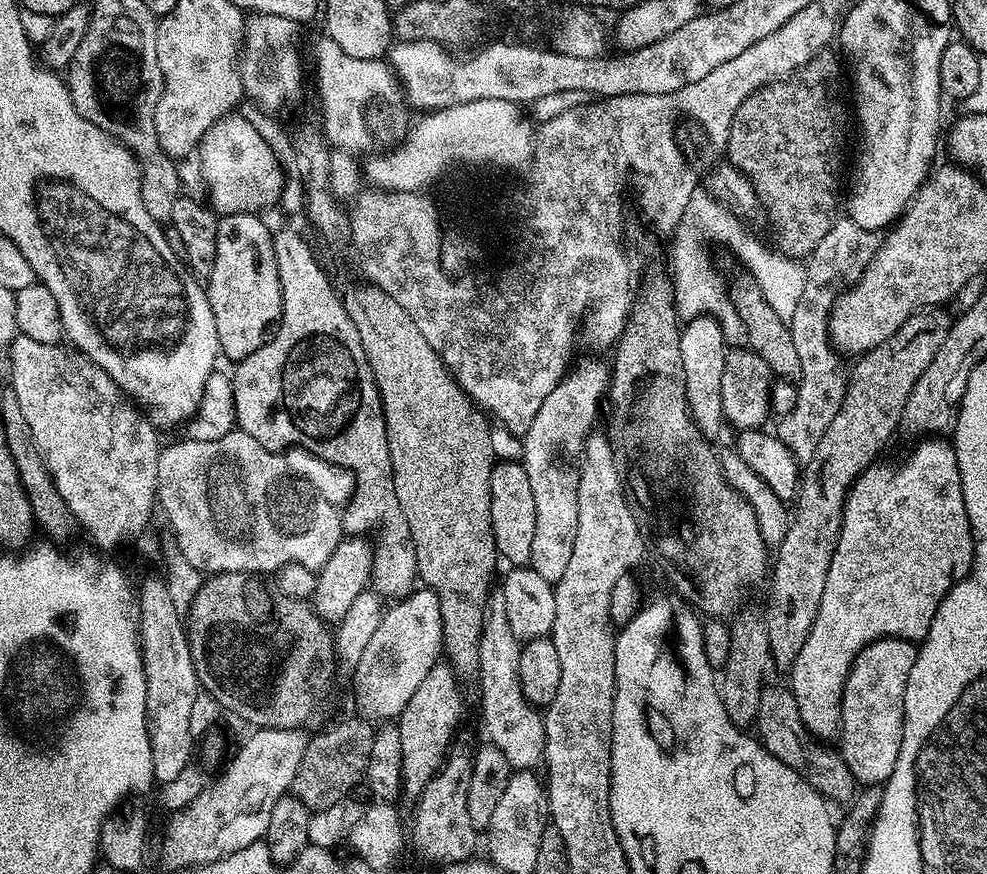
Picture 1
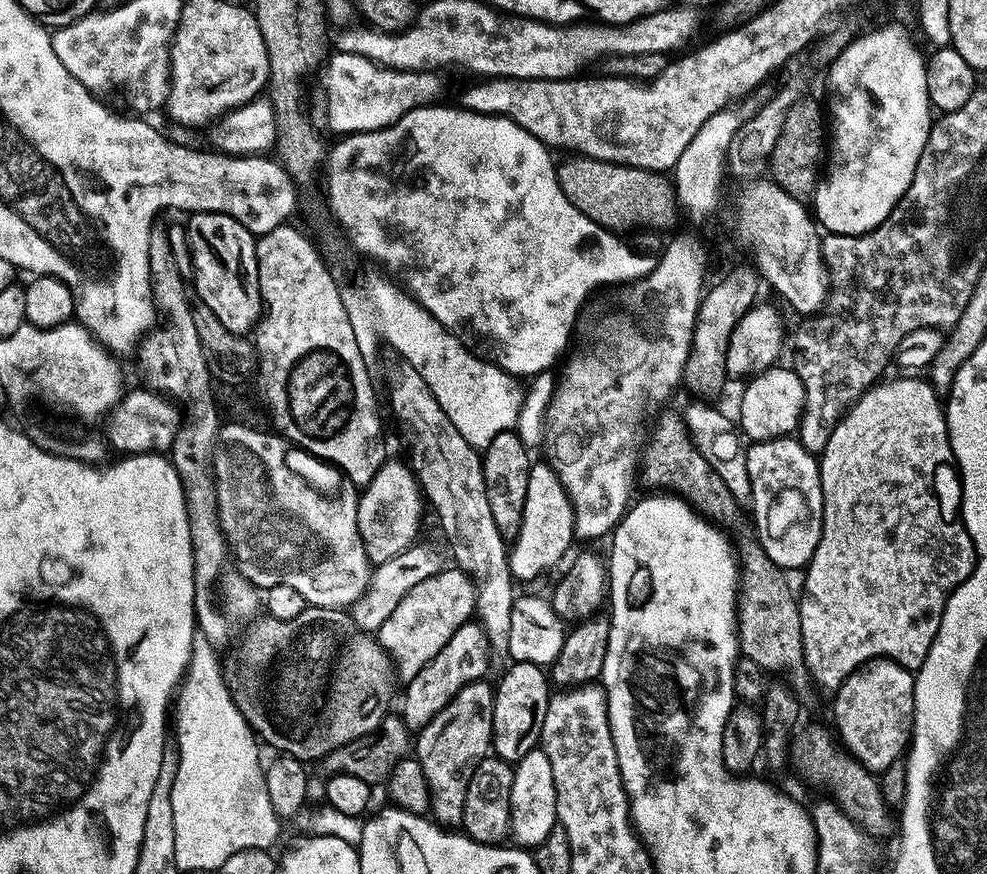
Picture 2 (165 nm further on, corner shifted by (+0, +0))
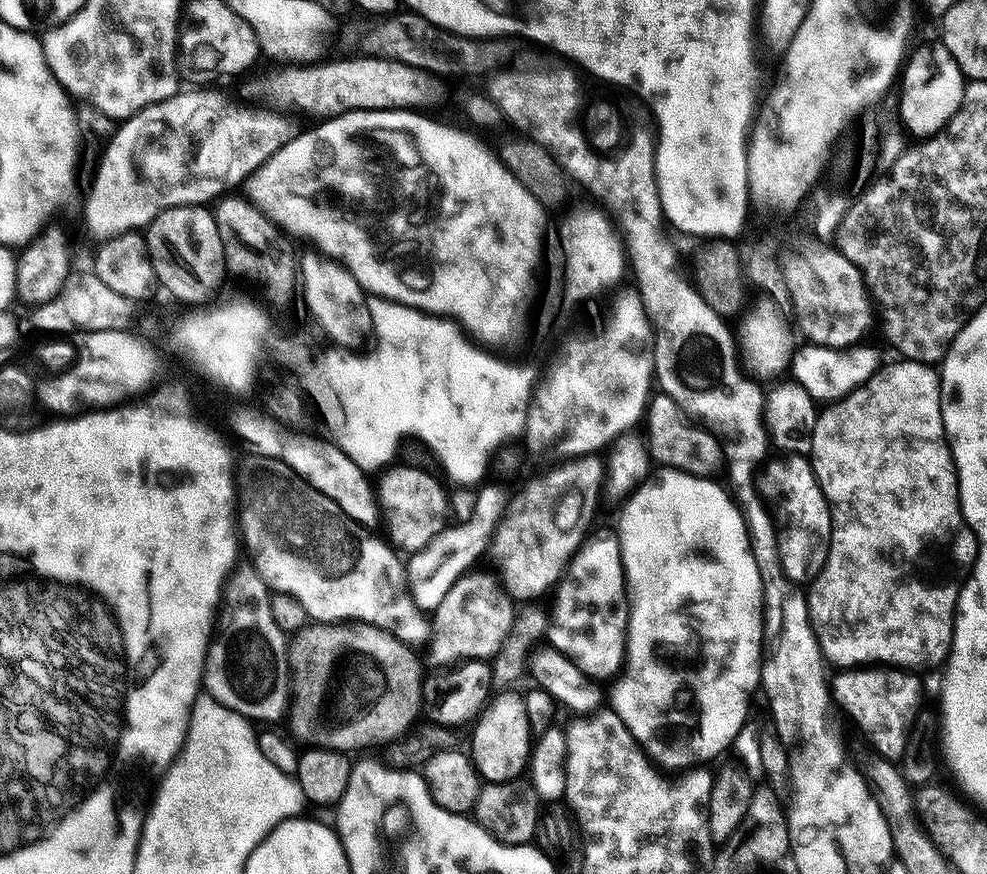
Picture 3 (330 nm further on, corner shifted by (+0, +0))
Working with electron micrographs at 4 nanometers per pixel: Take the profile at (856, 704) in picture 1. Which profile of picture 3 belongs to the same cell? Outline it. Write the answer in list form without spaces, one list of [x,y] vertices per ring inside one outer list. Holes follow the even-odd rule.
[[[857,666],[835,673],[836,677],[830,680],[830,696],[833,701],[840,703],[840,708],[860,727],[860,732],[869,740],[871,747],[877,753],[893,762],[899,761],[906,746],[908,729],[917,719],[916,707],[920,704],[920,680],[919,675],[902,668],[891,666]]]

